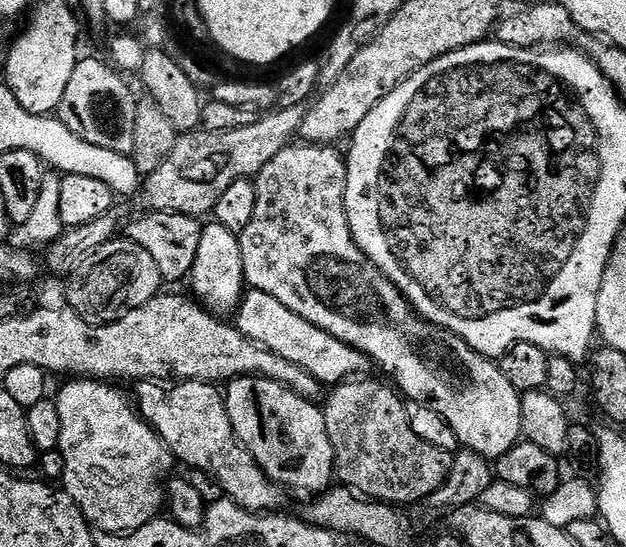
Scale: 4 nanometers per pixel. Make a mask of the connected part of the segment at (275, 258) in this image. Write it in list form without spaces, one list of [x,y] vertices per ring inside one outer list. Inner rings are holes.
[[[293,144],[282,152],[278,152],[278,156],[274,156],[274,160],[270,160],[270,164],[266,164],[266,168],[262,168],[262,172],[256,174],[254,181],[258,192],[258,201],[254,203],[254,217],[238,235],[242,248],[245,283],[253,290],[266,292],[266,296],[274,296],[274,300],[286,304],[286,308],[290,312],[298,312],[298,316],[302,316],[302,320],[310,320],[310,324],[322,328],[322,332],[330,332],[330,336],[342,340],[342,344],[350,344],[354,348],[358,348],[358,352],[362,352],[375,365],[377,362],[386,373],[392,374],[393,380],[391,379],[391,381],[394,383],[395,389],[408,402],[426,404],[426,408],[434,408],[434,412],[438,412],[438,416],[442,416],[442,420],[446,420],[446,424],[450,424],[450,428],[454,428],[454,436],[458,436],[463,449],[472,450],[489,460],[501,458],[506,452],[510,452],[510,448],[514,448],[522,438],[522,404],[520,403],[522,395],[520,391],[514,388],[514,384],[510,384],[510,380],[506,380],[506,376],[502,376],[499,365],[493,359],[470,348],[470,344],[466,344],[466,340],[462,340],[454,332],[443,330],[441,326],[424,321],[419,314],[413,311],[412,305],[405,300],[396,285],[361,252],[350,232],[348,213],[346,212],[348,164],[345,155],[341,151],[339,154],[336,150],[339,149],[335,145]]]

